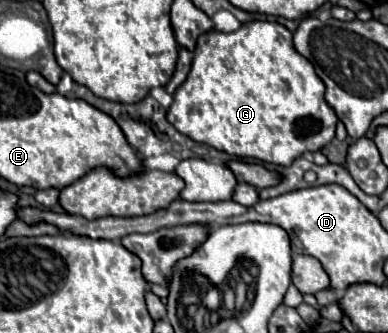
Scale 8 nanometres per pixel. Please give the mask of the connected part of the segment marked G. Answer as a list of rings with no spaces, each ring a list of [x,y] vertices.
[[[251,21],[251,23],[243,23],[237,31],[233,33],[223,33],[223,31],[207,31],[203,33],[199,39],[197,39],[197,47],[195,47],[195,57],[193,57],[193,63],[191,63],[191,71],[185,79],[183,85],[177,87],[177,91],[173,93],[173,103],[171,107],[167,109],[167,121],[183,135],[191,137],[193,141],[197,143],[205,143],[205,145],[211,145],[219,151],[225,151],[229,155],[235,155],[235,157],[241,157],[241,159],[259,159],[259,161],[265,161],[265,163],[273,163],[273,165],[291,165],[291,161],[295,161],[299,155],[303,155],[305,151],[319,151],[323,149],[331,139],[335,137],[335,125],[337,125],[337,115],[335,111],[331,109],[329,113],[329,105],[325,103],[323,99],[325,95],[325,85],[323,81],[317,77],[313,65],[301,55],[297,53],[295,45],[293,45],[293,33],[283,27],[281,23],[269,23],[269,21]]]

